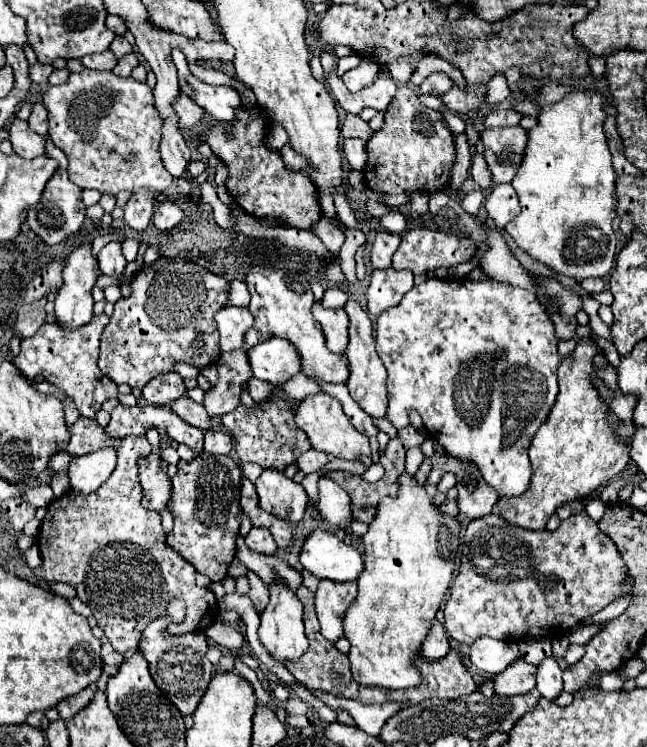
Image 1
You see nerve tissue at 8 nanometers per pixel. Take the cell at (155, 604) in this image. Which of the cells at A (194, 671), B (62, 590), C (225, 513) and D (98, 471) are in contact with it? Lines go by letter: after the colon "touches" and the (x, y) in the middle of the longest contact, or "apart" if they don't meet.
A: touches (180, 634)
B: touches (65, 583)
C: touches (179, 553)
D: touches (103, 482)

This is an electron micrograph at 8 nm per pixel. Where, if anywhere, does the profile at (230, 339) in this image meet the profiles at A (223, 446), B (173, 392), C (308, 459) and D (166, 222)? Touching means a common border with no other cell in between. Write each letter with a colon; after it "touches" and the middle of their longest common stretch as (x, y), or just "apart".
A: apart
B: apart
C: apart
D: apart

